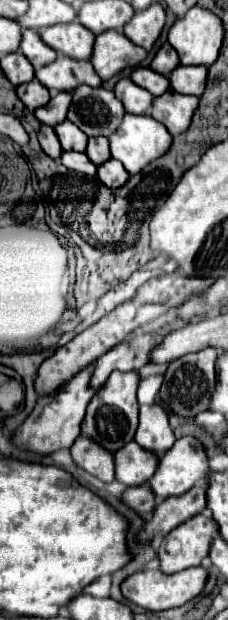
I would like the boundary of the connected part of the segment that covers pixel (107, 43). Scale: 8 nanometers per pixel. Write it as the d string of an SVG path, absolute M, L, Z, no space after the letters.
M107 30L95 38L91 64L101 80L109 80L125 66L137 66L147 56L147 50L133 44L123 32Z

